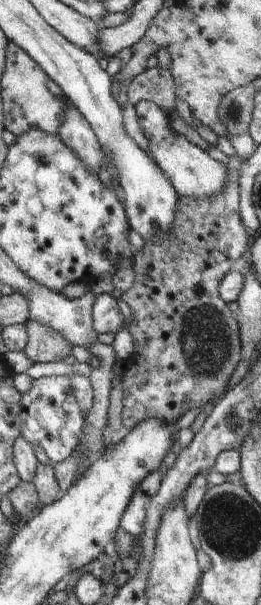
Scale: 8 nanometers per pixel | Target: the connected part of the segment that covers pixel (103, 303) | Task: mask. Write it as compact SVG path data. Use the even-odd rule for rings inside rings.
M107 293L94 297L92 319L97 334L116 333L124 323L124 315L119 304Z

